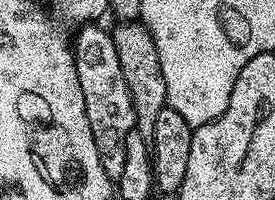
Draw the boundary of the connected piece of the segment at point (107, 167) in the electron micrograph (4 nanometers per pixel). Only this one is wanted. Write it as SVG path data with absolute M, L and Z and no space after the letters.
M90 22L78 32L78 37L72 40L76 78L80 78L80 90L84 90L84 110L88 114L88 126L92 126L92 138L96 138L96 154L100 154L100 166L104 166L104 174L115 182L124 170L124 142L130 132L135 131L134 107L128 94L128 82L124 82L124 73L120 71L120 58L116 58L116 46L112 42L107 29L98 28L97 23Z

